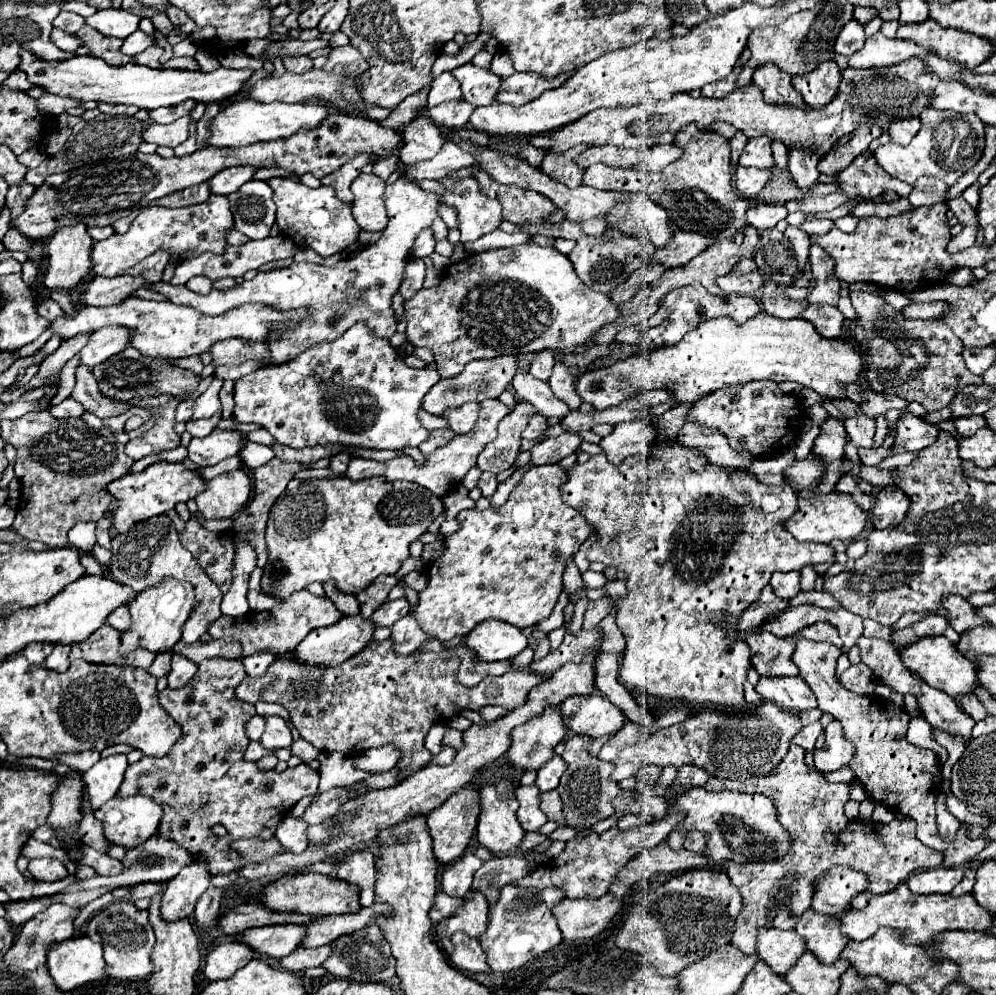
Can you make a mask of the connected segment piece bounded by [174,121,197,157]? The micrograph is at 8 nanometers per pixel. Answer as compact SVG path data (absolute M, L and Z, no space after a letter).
M196 122L190 123L190 137L174 148L175 156L182 157L187 154L191 154L197 150L196 147Z

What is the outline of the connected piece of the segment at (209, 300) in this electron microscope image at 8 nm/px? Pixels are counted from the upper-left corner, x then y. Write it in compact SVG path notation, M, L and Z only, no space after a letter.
M400 177L396 183L392 183L392 185L386 185L386 191L384 191L384 199L386 199L386 209L388 209L388 213L390 213L390 221L388 221L388 227L384 229L384 233L382 233L382 237L376 241L376 243L372 243L372 245L366 245L366 247L362 247L356 255L352 255L352 257L346 257L346 259L340 259L334 267L326 267L326 265L316 265L316 263L292 263L290 267L284 267L284 269L272 269L272 271L262 271L262 273L258 273L252 281L244 281L244 283L240 283L240 285L234 285L232 289L224 289L224 291L218 291L218 289L212 289L210 293L206 293L206 295L200 295L200 293L194 293L194 291L190 291L190 289L186 289L184 285L170 285L170 283L156 283L154 285L154 289L156 291L160 291L160 293L164 293L172 303L182 303L182 305L192 305L194 309L198 309L198 311L202 311L202 313L206 313L206 315L220 315L220 313L226 313L228 309L232 309L232 307L238 307L238 305L244 305L244 303L262 303L262 305L266 305L266 307L272 307L272 309L276 309L276 311L288 311L288 309L308 309L308 317L306 319L302 319L300 323L296 323L296 325L286 325L286 323L278 323L278 329L272 329L272 331L278 331L278 333L272 333L272 337L270 337L270 341L268 341L268 351L270 351L270 363L272 365L280 365L280 363L286 363L286 361L290 361L290 359L294 359L296 355L300 355L302 351L304 351L304 347L308 347L308 345L312 345L312 343L320 343L322 339L336 339L338 335L342 335L346 329L350 329L356 321L360 321L360 319L366 319L366 323L370 323L370 329L374 331L374 335L382 335L384 339L390 339L394 333L396 333L396 315L394 315L394 309L392 309L392 297L396 295L396 291L400 289L400 283L402 283L402 279L404 279L404 269L406 269L406 265L408 265L408 261L410 261L410 257L412 257L412 247L414 247L414 241L416 241L416 237L418 237L418 233L422 231L422 229L426 229L426 227L432 227L432 221L438 217L438 195L436 193L430 193L430 191L424 191L424 189L420 189L414 181L410 181L410 179L406 179L406 177Z

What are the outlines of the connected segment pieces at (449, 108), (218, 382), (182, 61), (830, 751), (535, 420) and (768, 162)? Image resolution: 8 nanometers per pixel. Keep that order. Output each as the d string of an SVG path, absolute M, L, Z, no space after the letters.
M462 101L462 103L442 103L438 107L426 109L426 115L440 129L462 129L470 119L470 111L474 111L474 105Z
M214 377L210 387L194 401L194 415L192 415L192 419L208 419L216 411L220 411L220 399L218 399L220 387L222 387L222 379Z
M173 57L168 62L162 64L162 68L199 70L196 60L189 57Z
M832 721L824 729L824 747L814 749L814 765L822 773L838 771L840 767L848 765L852 755L854 755L854 747L844 739L840 723Z
M538 413L528 415L528 425L524 429L524 439L536 439L546 429L548 429L548 425L546 425L546 419L542 419L542 415L538 415Z
M756 137L750 139L748 145L744 147L744 153L740 155L740 165L742 167L758 167L758 169L772 169L774 159L770 151L772 141L766 137Z

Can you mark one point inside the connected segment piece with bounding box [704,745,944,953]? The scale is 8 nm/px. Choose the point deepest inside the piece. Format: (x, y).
(776, 893)

